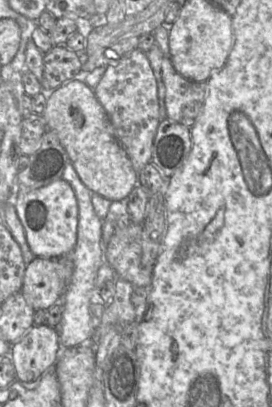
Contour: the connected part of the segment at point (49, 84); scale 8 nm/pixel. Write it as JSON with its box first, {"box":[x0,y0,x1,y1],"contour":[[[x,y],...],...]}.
{"box":[42,45,82,90],"contour":[[[54,45],[44,54],[42,87],[55,90],[70,80],[76,79],[82,71],[81,56],[64,45]]]}

